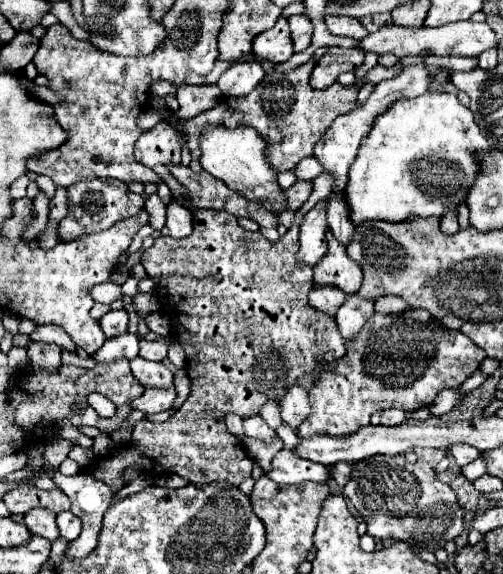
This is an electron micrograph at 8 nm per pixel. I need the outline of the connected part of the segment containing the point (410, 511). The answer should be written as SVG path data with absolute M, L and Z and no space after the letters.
M371 456L353 466L353 476L343 492L365 518L367 534L373 538L395 538L437 552L465 530L465 510L455 492L423 460L409 464L405 456Z

